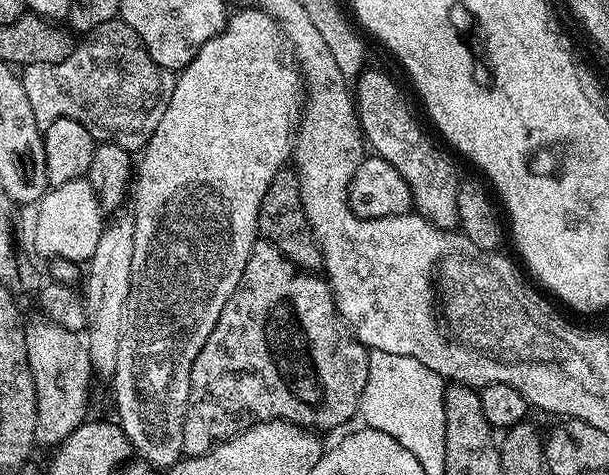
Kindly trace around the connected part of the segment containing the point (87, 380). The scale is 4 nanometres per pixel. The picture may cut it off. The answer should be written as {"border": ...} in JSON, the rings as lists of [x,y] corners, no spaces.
{"border":[[[42,312],[26,319],[23,331],[29,356],[29,368],[33,372],[33,384],[37,388],[36,443],[40,447],[54,448],[64,442],[88,417],[87,393],[91,390],[93,371],[84,339],[76,331],[61,328]]]}

